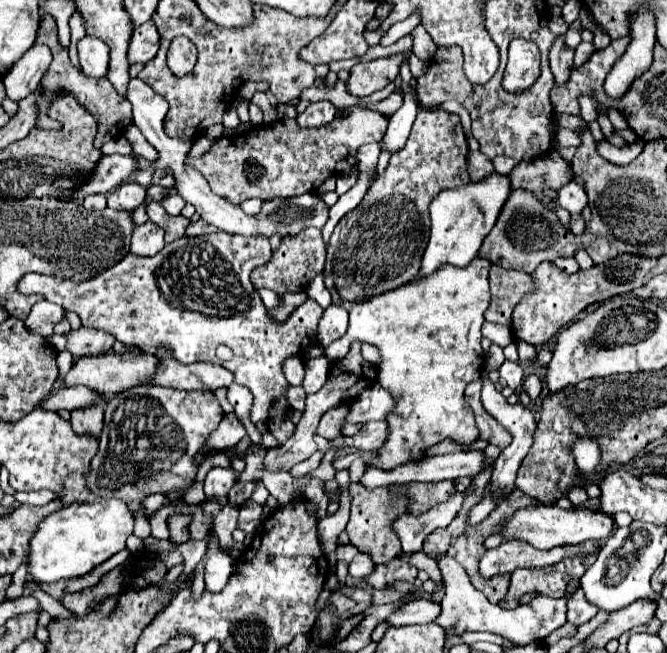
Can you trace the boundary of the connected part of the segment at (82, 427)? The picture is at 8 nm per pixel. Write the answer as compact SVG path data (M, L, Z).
M88 406L88 408L78 408L72 412L70 424L78 434L94 434L98 436L102 430L102 406Z

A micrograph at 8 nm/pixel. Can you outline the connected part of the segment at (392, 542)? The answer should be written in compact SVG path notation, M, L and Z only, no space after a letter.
M360 482L350 484L350 494L352 494L352 512L350 512L350 522L346 526L346 532L350 536L350 542L358 546L360 552L370 552L376 564L390 562L392 558L402 554L400 538L396 536L392 524L398 516L408 514L409 498L406 495L399 495L390 490L390 486L382 486L376 490L368 490L360 486Z

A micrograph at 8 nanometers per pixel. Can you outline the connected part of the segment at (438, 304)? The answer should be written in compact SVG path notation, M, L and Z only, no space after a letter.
M476 256L468 266L440 266L432 278L424 278L424 282L408 282L408 286L400 286L400 290L386 292L376 296L368 302L354 304L350 310L350 326L348 332L334 344L324 350L324 356L330 364L347 355L353 341L370 342L380 348L382 366L378 372L378 382L392 392L396 398L396 408L388 416L390 434L386 444L378 450L378 460L372 466L378 468L396 468L408 460L422 458L422 450L430 448L432 444L442 442L444 438L452 438L460 444L472 444L478 438L478 430L474 424L474 414L466 408L464 402L464 388L480 378L480 370L484 368L484 352L480 348L480 328L484 324L484 312L490 306L490 286L488 286L488 272L492 262L488 258Z

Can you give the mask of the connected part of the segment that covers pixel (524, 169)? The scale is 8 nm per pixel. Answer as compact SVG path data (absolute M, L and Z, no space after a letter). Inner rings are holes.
M550 150L546 156L540 156L532 162L520 162L510 172L510 178L512 188L522 188L534 194L540 194L544 188L558 192L564 182L570 182L570 168L556 150Z

